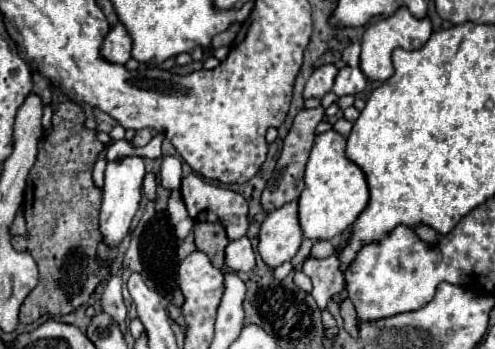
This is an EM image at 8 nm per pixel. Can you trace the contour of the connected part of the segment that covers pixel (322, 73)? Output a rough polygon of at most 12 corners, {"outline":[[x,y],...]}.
{"outline":[[317,68],[307,80],[303,96],[323,98],[331,92],[337,68]]}

